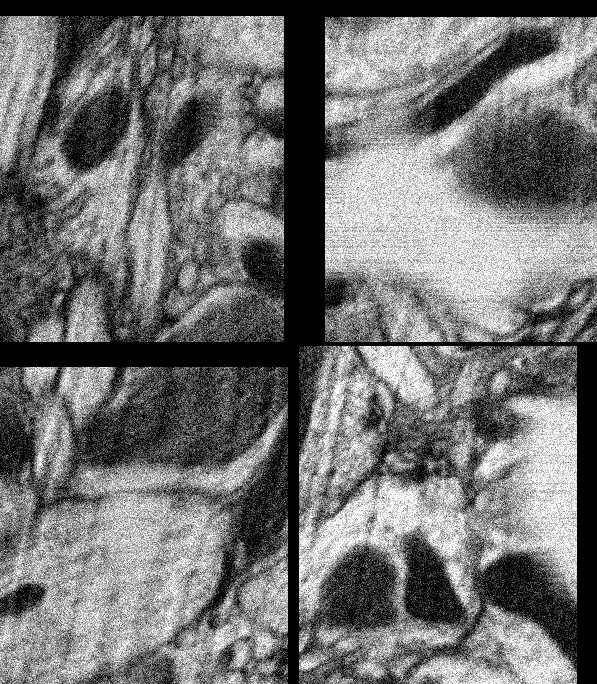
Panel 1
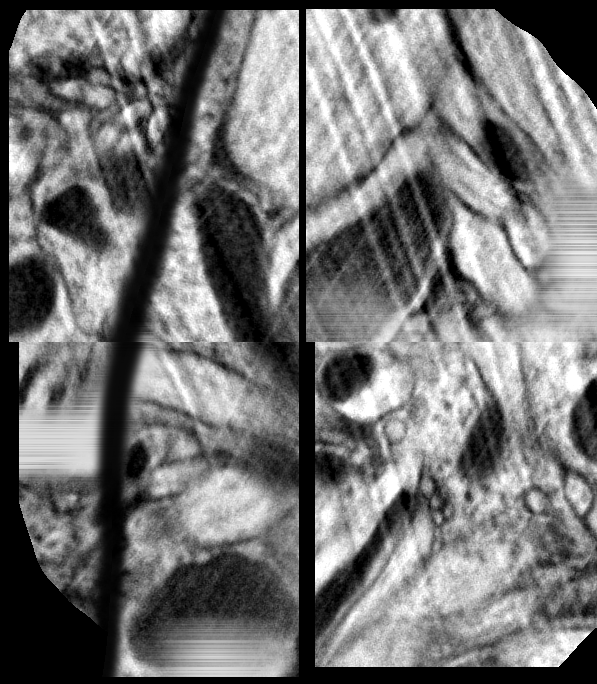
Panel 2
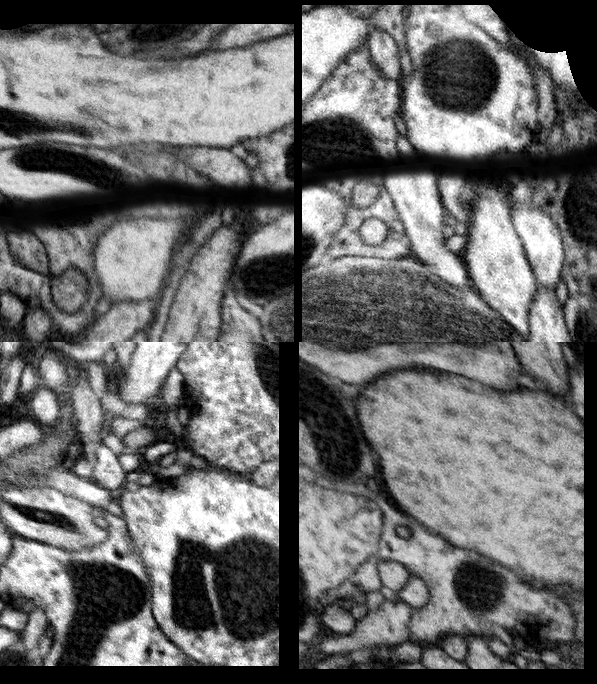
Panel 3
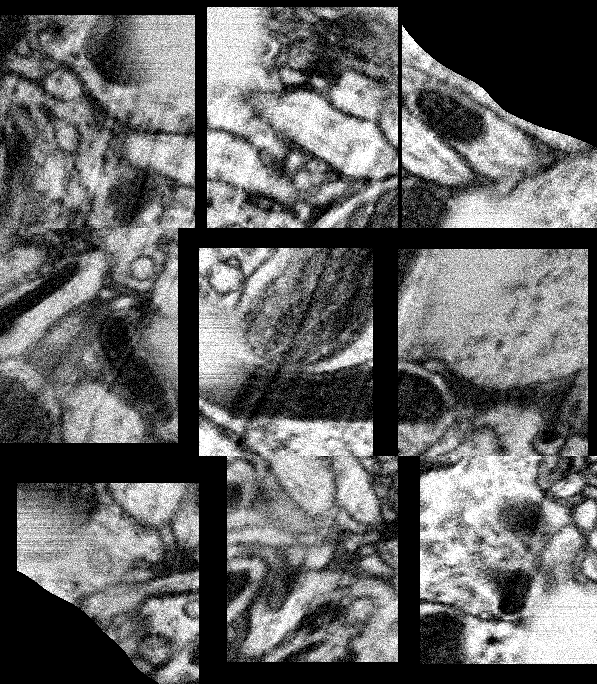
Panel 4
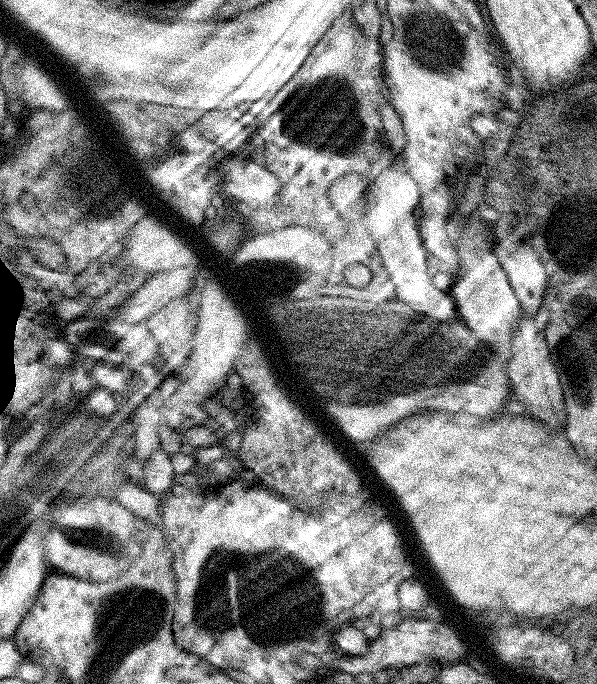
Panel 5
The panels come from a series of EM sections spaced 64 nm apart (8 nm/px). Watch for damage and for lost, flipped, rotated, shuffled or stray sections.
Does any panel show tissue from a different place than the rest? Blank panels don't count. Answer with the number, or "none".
none

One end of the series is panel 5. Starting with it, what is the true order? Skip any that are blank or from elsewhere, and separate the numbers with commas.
5, 3, 1, 2, 4

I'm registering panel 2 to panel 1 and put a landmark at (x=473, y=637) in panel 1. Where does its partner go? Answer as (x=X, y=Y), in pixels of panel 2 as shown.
(x=27, y=206)

